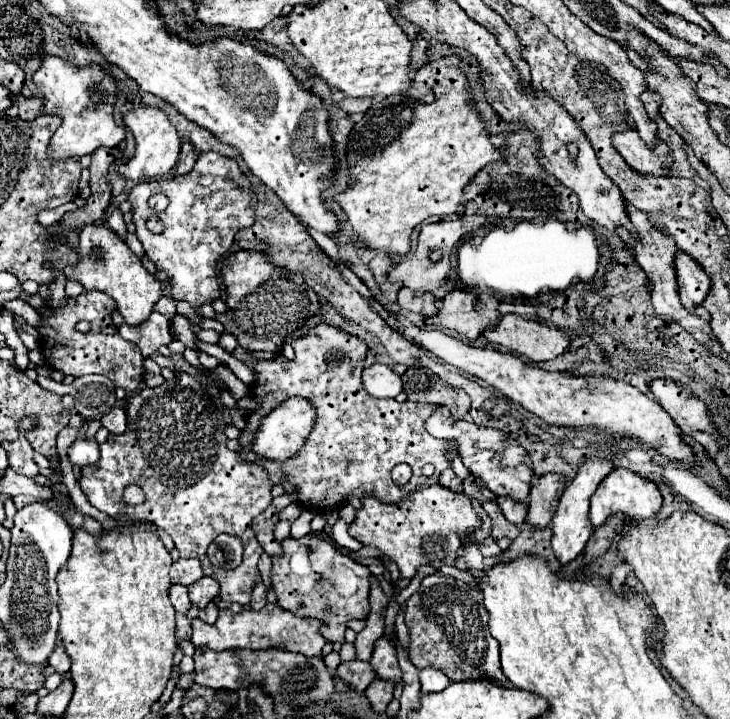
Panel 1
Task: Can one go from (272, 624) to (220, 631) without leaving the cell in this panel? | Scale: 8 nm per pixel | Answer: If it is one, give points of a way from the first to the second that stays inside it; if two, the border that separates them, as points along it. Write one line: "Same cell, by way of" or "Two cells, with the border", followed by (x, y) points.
Same cell, by way of (246, 626)

